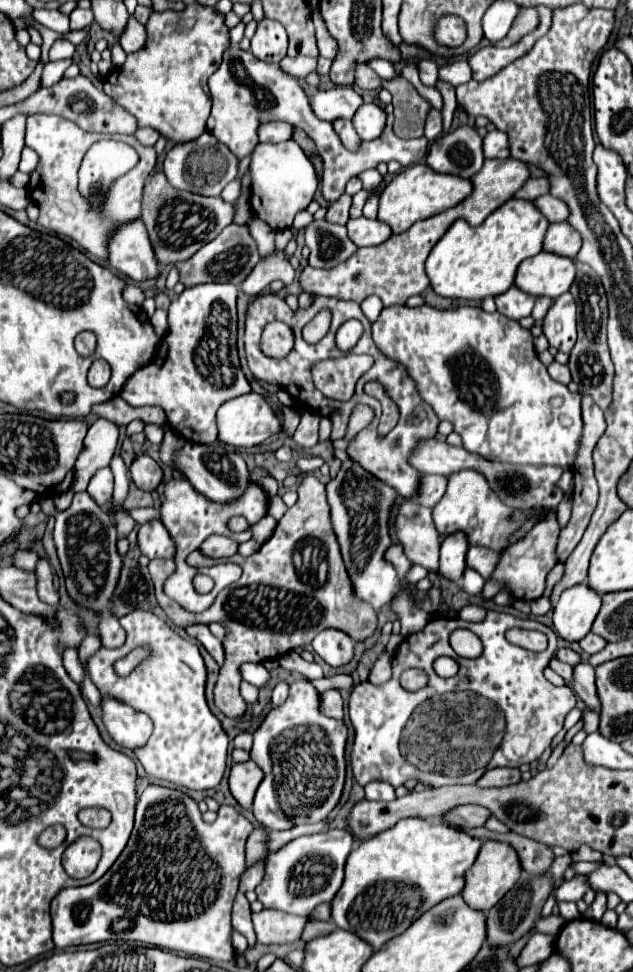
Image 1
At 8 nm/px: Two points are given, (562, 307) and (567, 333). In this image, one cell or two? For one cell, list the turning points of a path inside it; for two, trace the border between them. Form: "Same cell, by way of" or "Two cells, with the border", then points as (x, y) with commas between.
Same cell, by way of (566, 320)

